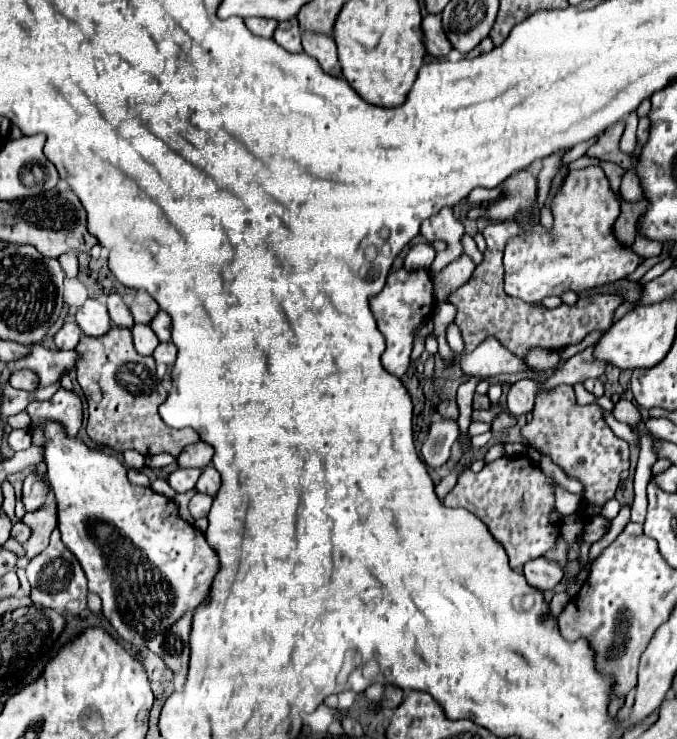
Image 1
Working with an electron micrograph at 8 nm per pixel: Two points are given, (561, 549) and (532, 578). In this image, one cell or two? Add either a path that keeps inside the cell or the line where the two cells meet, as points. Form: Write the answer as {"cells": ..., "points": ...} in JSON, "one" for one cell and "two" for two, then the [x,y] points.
{"cells":"two","points":[[545,556],[546,558],[557,560],[562,565],[562,568],[564,568]]}

